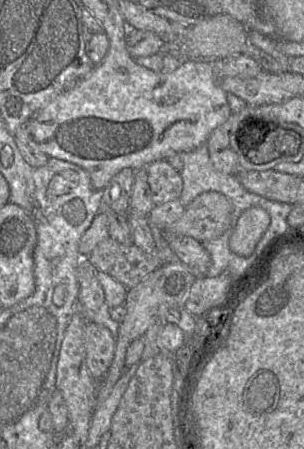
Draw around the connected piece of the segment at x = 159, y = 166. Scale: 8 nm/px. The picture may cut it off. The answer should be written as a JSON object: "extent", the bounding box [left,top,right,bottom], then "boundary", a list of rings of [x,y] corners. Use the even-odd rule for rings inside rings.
{"extent":[145,160,183,205],"boundary":[[[166,160],[155,161],[145,167],[153,204],[161,205],[181,196],[183,181],[181,173]]]}

